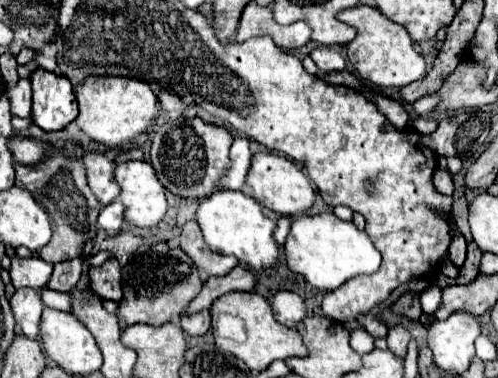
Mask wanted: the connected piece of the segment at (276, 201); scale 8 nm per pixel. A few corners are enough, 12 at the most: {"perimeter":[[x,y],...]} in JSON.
{"perimeter":[[255,153],[247,193],[263,207],[299,217],[315,189],[289,159]]}

